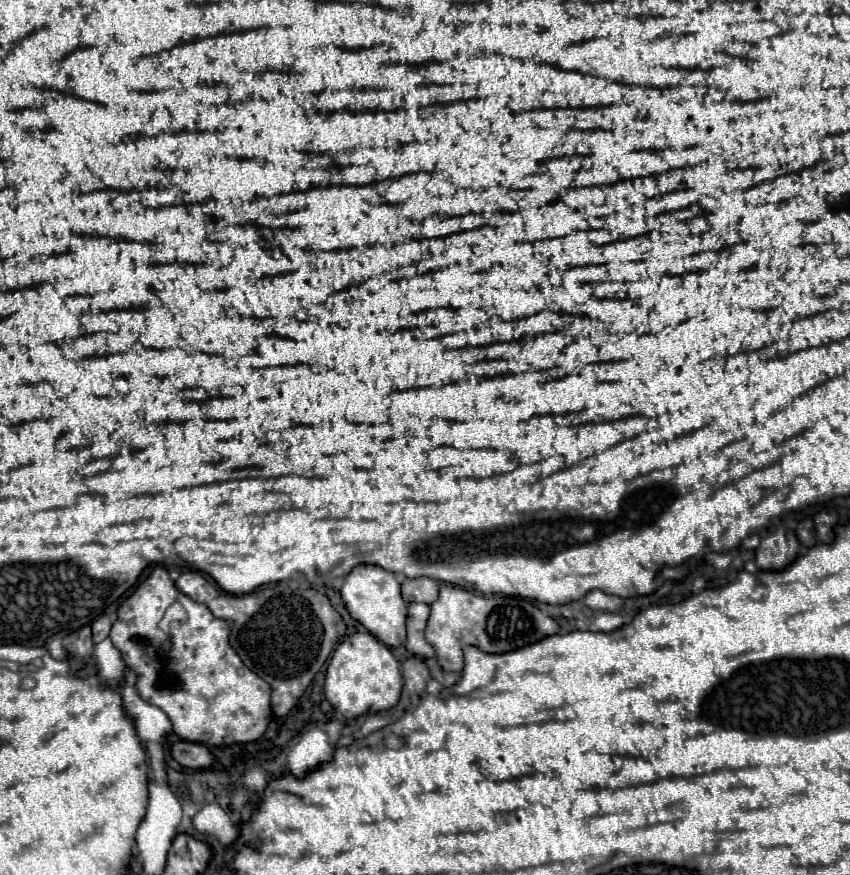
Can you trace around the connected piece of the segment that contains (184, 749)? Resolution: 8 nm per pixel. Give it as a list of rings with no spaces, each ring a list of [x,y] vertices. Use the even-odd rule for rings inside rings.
[[[178,740],[170,746],[170,756],[182,764],[182,766],[188,766],[188,768],[208,768],[214,758],[210,754],[210,750],[204,746],[204,744],[196,744],[196,742],[184,742],[184,740]]]

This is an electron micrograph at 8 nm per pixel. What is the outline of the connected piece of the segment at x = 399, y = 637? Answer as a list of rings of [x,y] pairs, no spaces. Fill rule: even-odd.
[[[356,566],[346,578],[340,590],[342,600],[354,620],[358,620],[368,632],[372,632],[386,646],[400,646],[406,640],[406,602],[400,592],[400,582],[394,572],[376,566]]]

